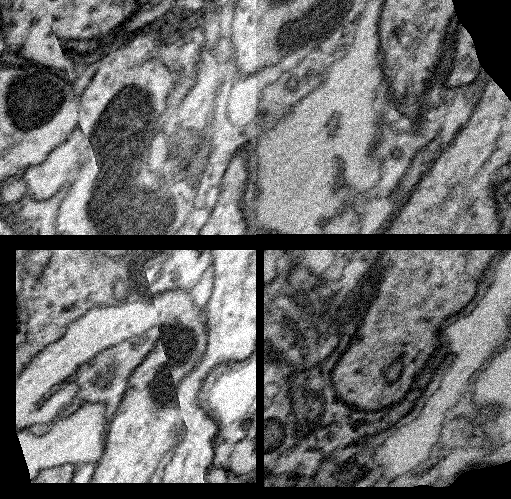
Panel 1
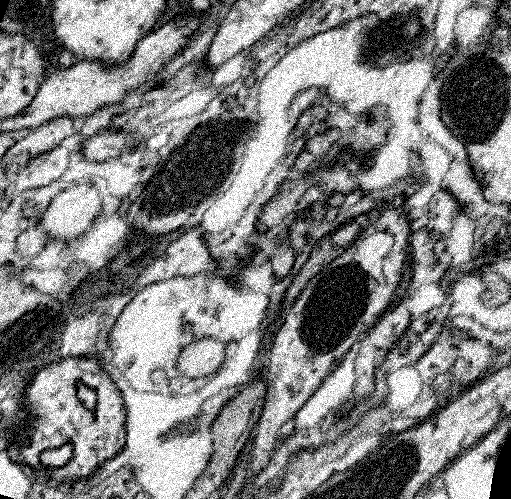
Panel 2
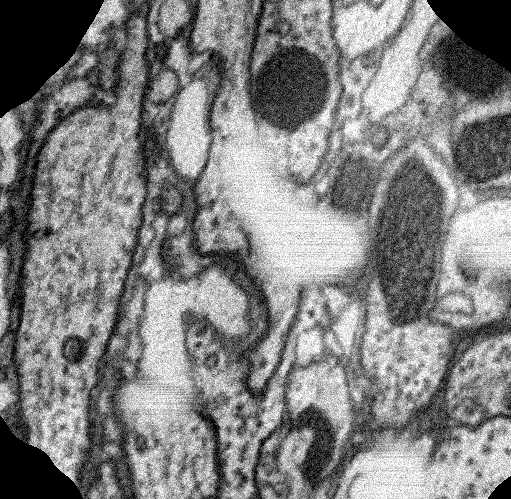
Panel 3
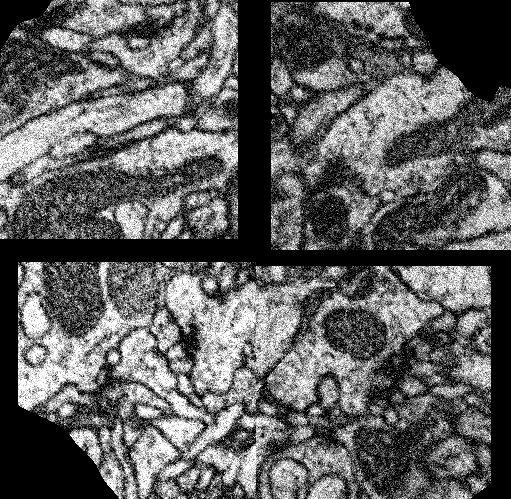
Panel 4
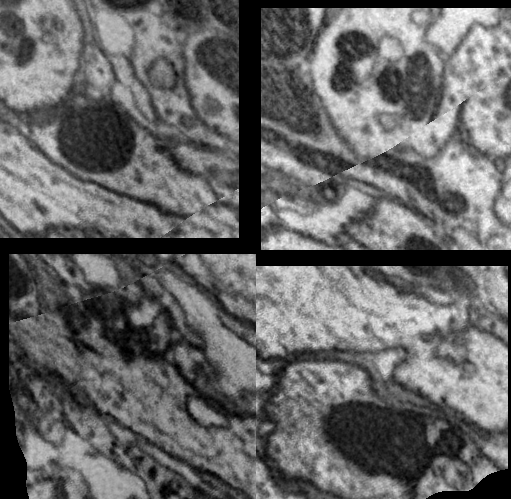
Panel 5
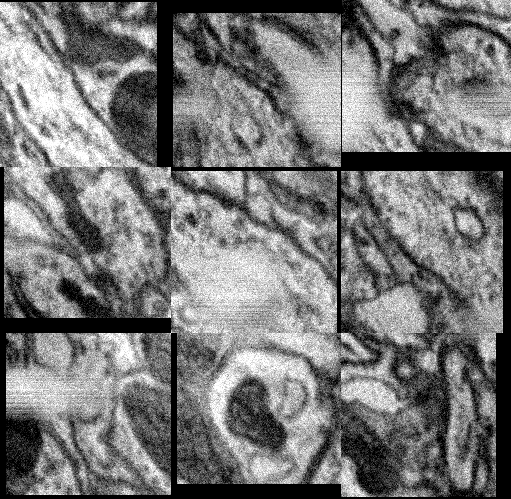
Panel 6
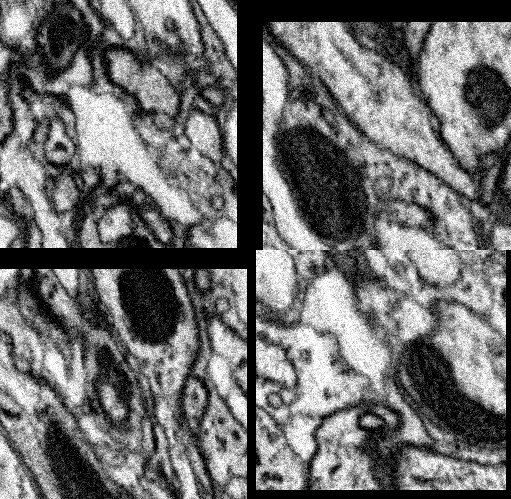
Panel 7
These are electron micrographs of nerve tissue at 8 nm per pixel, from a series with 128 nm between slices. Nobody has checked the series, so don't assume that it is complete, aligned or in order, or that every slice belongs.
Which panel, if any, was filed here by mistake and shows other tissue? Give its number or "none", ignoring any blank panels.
4

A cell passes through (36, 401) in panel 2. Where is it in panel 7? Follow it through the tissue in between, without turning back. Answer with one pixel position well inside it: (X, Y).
(343, 474)

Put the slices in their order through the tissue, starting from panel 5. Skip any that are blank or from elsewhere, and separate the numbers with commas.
5, 6, 3, 1, 7, 2

